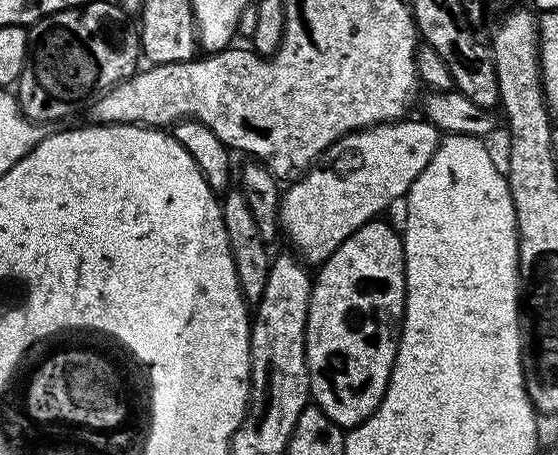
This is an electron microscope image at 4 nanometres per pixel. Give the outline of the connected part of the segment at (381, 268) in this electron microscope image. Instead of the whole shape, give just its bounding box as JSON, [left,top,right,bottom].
[305,218,405,430]

